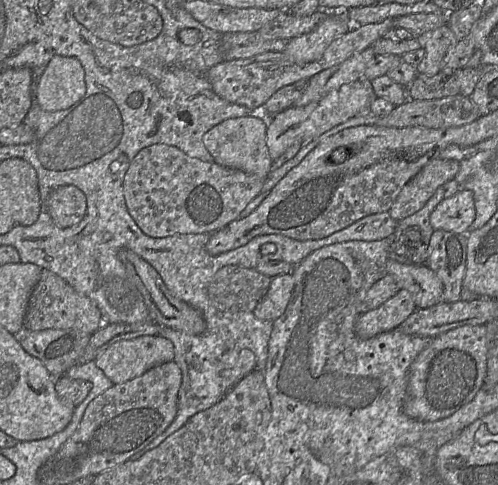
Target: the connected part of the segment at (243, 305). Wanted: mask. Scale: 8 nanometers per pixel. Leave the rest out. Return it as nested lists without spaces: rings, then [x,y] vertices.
[[[228,265],[213,276],[208,296],[221,312],[253,312],[270,283],[270,277],[254,269]]]

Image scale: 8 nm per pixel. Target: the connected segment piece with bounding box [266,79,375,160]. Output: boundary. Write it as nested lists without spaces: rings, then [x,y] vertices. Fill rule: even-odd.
[[[360,79],[330,91],[317,102],[304,107],[291,106],[273,116],[268,116],[266,145],[269,156],[275,160],[295,142],[302,144],[311,142],[319,135],[350,118],[369,113],[369,106],[374,98],[370,81]]]

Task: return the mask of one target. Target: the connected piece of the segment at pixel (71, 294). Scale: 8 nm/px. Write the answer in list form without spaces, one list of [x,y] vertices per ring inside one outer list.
[[[43,269],[41,278],[31,291],[23,327],[32,331],[45,329],[74,329],[92,334],[105,324],[97,305],[87,296],[74,290],[63,278]]]

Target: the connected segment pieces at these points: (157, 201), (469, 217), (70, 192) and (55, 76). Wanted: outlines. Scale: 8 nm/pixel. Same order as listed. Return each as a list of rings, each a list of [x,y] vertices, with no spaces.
[[[154,144],[141,149],[125,174],[123,192],[127,209],[148,236],[213,233],[239,218],[247,204],[258,196],[266,179],[241,170],[188,156],[179,148]]]
[[[461,188],[450,198],[444,198],[430,214],[430,225],[434,230],[467,234],[475,219],[473,192]]]
[[[74,185],[54,189],[46,204],[53,222],[62,228],[78,224],[87,211],[87,200],[82,190]]]
[[[54,56],[34,87],[34,102],[43,110],[58,111],[70,108],[86,92],[85,71],[73,57]]]

